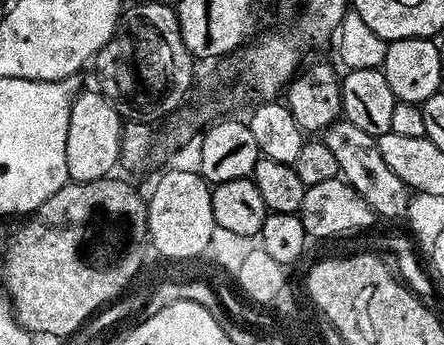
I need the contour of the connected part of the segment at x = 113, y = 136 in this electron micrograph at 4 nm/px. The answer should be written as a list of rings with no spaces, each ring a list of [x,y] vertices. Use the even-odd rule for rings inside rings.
[[[82,90],[71,105],[71,121],[67,129],[67,169],[74,183],[86,183],[106,178],[121,158],[121,129],[123,120],[100,90]]]

